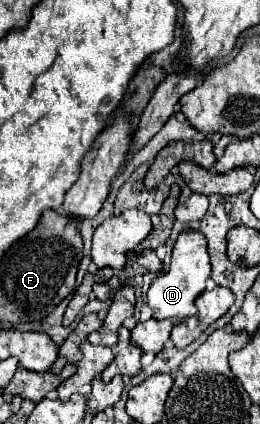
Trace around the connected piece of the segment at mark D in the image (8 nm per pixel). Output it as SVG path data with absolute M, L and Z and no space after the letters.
M183 231L177 237L177 243L173 247L171 267L165 275L157 275L147 291L147 303L153 311L155 319L187 319L197 313L195 299L199 293L205 291L205 281L211 275L209 265L209 253L207 253L207 239L201 231Z

